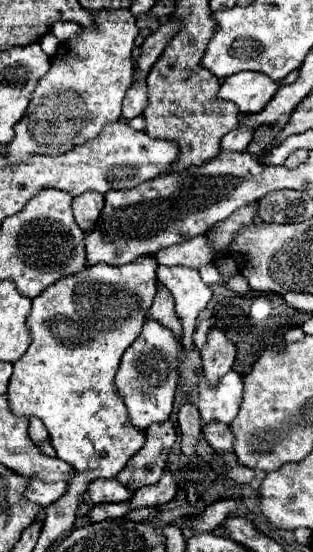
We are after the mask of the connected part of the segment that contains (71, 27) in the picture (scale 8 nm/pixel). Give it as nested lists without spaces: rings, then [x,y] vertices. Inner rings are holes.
[[[56,22],[52,26],[52,32],[54,32],[54,36],[58,36],[60,42],[66,42],[80,32],[80,24],[78,22]]]

